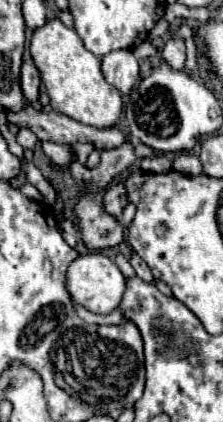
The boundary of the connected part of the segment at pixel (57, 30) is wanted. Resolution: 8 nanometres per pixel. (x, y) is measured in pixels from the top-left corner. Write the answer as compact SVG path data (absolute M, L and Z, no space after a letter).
M59 19L45 23L33 33L31 55L41 73L41 79L51 97L51 107L67 113L71 119L97 129L109 129L119 123L123 99L101 73L101 61L83 47L83 41L73 29L67 29Z

